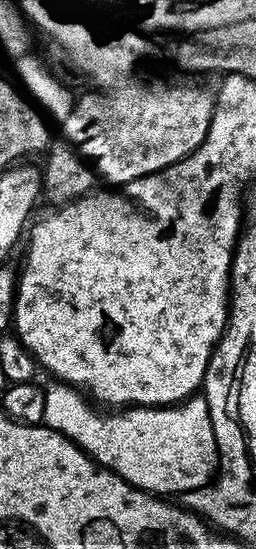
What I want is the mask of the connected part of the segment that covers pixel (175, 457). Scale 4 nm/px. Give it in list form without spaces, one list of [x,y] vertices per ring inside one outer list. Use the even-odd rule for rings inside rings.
[[[55,378],[49,379],[49,384],[43,385],[44,397],[46,398],[46,414],[44,415],[44,424],[47,427],[52,428],[55,432],[61,432],[67,440],[72,440],[76,443],[76,446],[86,453],[87,456],[91,456],[101,468],[108,468],[115,476],[120,476],[126,481],[127,484],[131,484],[133,488],[140,488],[149,494],[159,494],[164,498],[172,498],[177,494],[183,494],[185,492],[193,492],[199,488],[206,488],[209,484],[213,483],[214,473],[217,471],[220,463],[220,451],[216,445],[216,439],[214,438],[214,426],[212,425],[212,419],[210,418],[210,410],[208,409],[208,402],[204,399],[203,395],[194,394],[188,398],[184,403],[179,406],[128,406],[123,410],[116,410],[113,416],[107,416],[104,411],[99,407],[93,406],[90,403],[89,397],[85,395],[83,391],[77,390],[70,384],[63,383]]]

